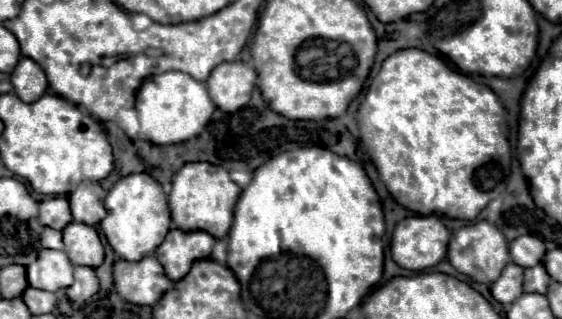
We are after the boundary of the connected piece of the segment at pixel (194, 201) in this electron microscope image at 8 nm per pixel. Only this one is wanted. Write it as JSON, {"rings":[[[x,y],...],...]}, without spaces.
{"rings":[[[194,162],[184,164],[182,170],[172,180],[172,192],[170,192],[170,212],[172,222],[176,228],[190,232],[190,230],[204,230],[210,236],[222,240],[226,238],[230,226],[232,226],[232,214],[234,204],[240,196],[240,188],[230,180],[228,172],[220,166],[208,164],[208,162]]]}

